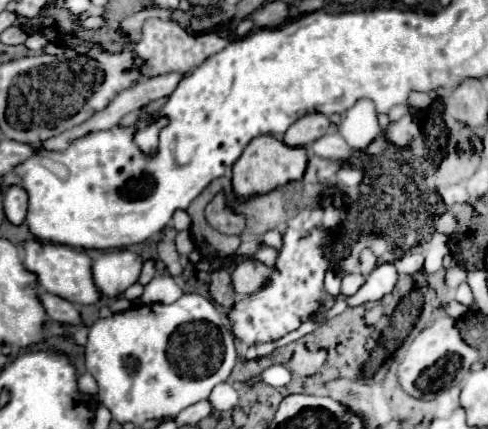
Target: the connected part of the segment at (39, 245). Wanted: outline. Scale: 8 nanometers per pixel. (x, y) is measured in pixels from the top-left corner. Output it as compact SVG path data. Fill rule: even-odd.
M27 241L23 245L25 249L25 267L33 273L37 273L39 287L51 295L63 297L71 303L77 305L91 305L101 299L97 295L97 287L93 287L93 273L91 273L91 257L81 251L73 249L69 245L55 245L55 243L45 243L45 241Z

